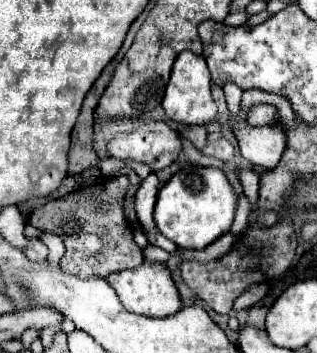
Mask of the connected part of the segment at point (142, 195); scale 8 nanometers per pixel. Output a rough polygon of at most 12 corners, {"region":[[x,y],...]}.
{"region":[[152,173],[136,191],[136,215],[148,231],[156,229],[152,217],[158,177]]}

